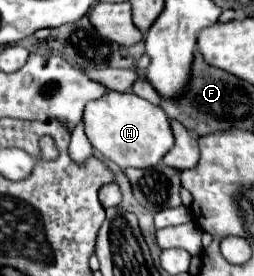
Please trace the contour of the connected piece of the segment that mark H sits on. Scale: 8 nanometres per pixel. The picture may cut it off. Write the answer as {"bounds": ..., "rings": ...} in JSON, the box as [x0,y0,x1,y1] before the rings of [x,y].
{"bounds":[83,90,173,170],"rings":[[[109,90],[101,98],[91,100],[83,112],[83,126],[93,148],[123,170],[157,166],[173,148],[173,132],[167,114],[133,92]]]}

